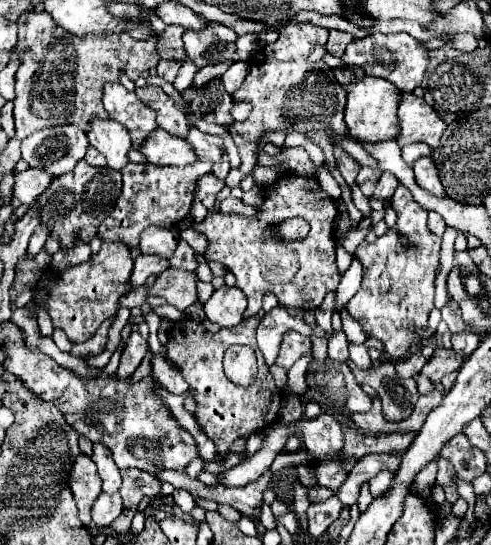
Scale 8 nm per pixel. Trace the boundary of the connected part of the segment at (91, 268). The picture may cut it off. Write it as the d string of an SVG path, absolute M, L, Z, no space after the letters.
M103 243L101 251L91 255L89 261L69 267L55 279L53 285L33 291L33 301L39 303L51 317L53 327L65 331L71 343L83 343L95 335L99 325L113 317L119 309L119 297L125 295L131 285L129 277L133 271L131 249L125 243Z

